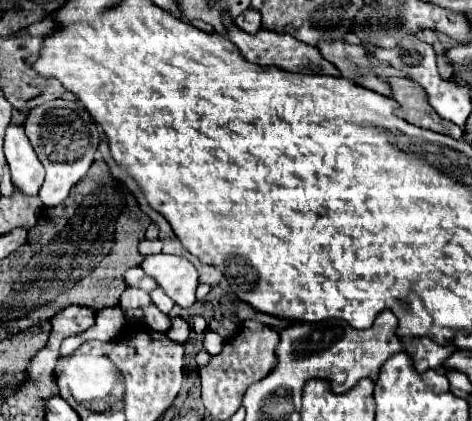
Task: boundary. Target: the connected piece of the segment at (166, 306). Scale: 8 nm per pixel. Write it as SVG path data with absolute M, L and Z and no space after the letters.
M156 287L154 291L150 291L150 299L152 299L152 303L164 313L164 315L168 315L170 313L170 309L174 307L174 303L172 303L172 299L160 289L160 287Z

